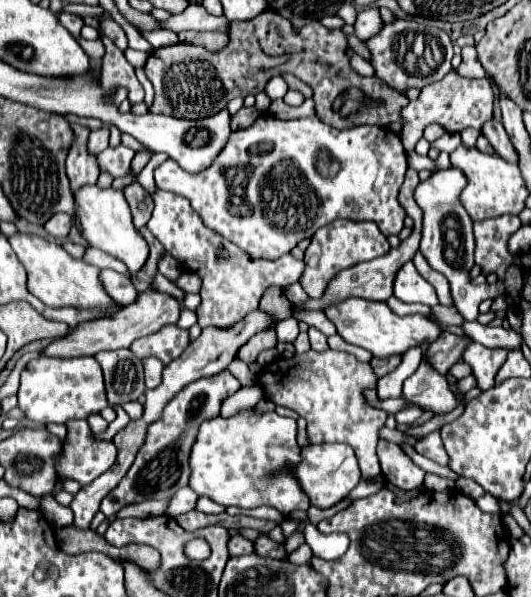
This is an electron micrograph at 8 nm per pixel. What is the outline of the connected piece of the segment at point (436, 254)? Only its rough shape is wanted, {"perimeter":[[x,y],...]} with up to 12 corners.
{"perimeter":[[433,173],[415,189],[419,251],[449,279],[463,319],[503,281],[471,285],[473,221],[459,201],[465,175]]}

